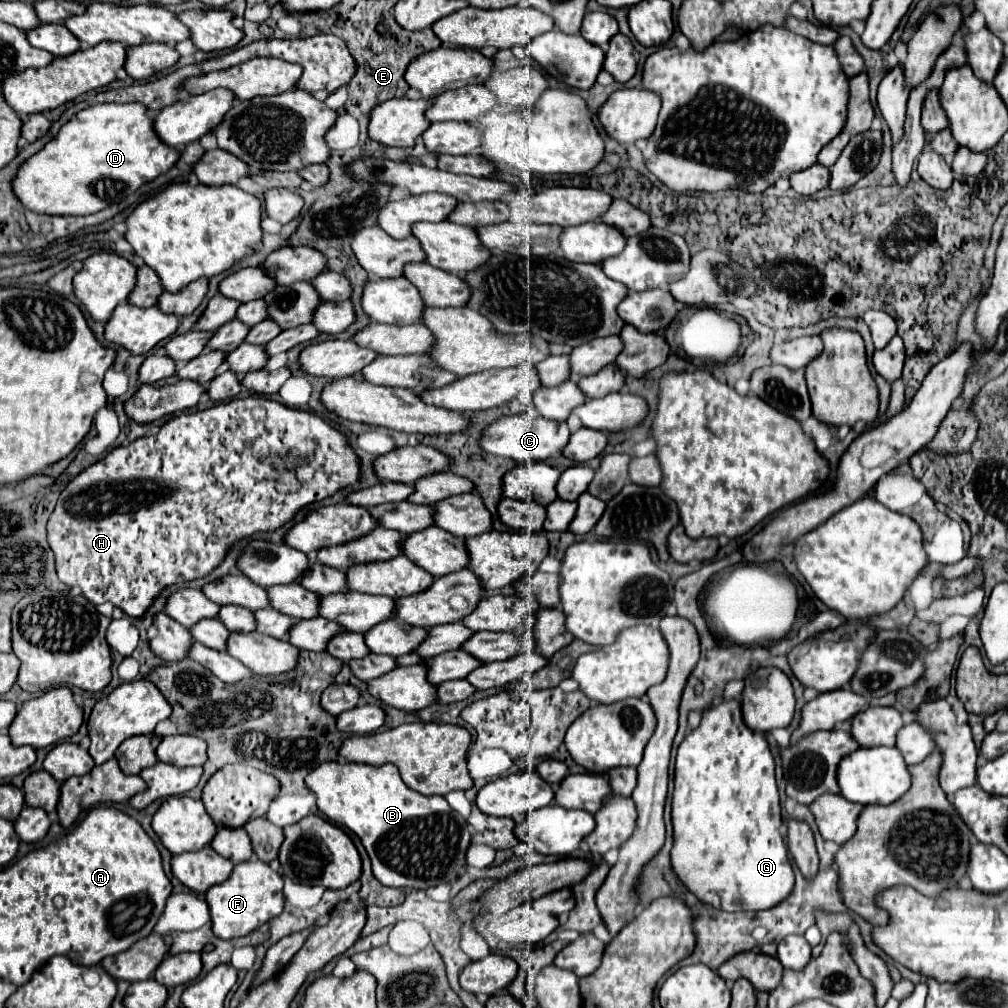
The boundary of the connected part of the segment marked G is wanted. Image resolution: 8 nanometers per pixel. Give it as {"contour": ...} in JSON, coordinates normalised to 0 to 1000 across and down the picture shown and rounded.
{"contour":[[[714,696],[696,708],[696,716],[675,738],[667,788],[669,837],[667,863],[683,877],[692,893],[718,905],[762,903],[776,895],[788,881],[782,841],[776,829],[776,802],[768,772],[768,752],[758,728],[744,724],[736,714],[734,696]]]}

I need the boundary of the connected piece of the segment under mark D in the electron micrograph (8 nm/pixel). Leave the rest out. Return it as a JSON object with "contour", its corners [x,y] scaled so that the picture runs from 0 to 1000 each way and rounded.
{"contour":[[[137,101],[95,103],[71,115],[71,119],[62,125],[62,129],[54,139],[50,139],[38,153],[28,157],[20,165],[14,179],[14,192],[28,208],[38,212],[85,214],[123,198],[127,192],[135,190],[141,183],[167,171],[177,161],[177,157],[179,157],[179,149],[163,143],[157,137],[151,115]]]}

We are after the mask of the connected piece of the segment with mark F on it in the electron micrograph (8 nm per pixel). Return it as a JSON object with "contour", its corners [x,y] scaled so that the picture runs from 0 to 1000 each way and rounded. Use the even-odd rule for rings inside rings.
{"contour":[[[246,853],[246,855],[234,857],[224,875],[214,877],[204,885],[212,927],[218,929],[220,933],[236,931],[236,929],[248,927],[258,917],[264,917],[266,913],[274,911],[282,901],[280,879],[282,879],[280,869],[258,853],[254,855]]]}

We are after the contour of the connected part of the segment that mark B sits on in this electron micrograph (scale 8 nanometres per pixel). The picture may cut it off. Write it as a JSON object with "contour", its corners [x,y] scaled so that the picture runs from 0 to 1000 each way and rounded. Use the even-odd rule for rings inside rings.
{"contour":[[[321,756],[310,764],[310,768],[306,768],[304,780],[313,788],[315,804],[323,812],[349,823],[359,833],[369,853],[369,865],[381,879],[421,883],[438,875],[450,875],[462,861],[462,843],[466,839],[464,815],[452,804],[448,804],[438,790],[419,790],[405,782],[391,758],[373,762],[349,756]]]}

